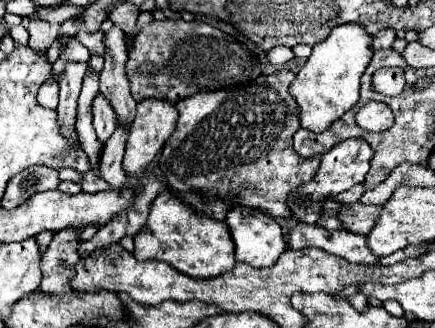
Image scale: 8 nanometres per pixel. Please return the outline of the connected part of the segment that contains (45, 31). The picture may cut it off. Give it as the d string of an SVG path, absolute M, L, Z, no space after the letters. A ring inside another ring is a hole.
M30 19L28 33L30 33L30 47L34 51L48 51L52 41L58 37L60 23L50 23L44 19Z

